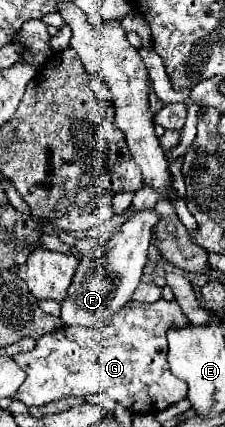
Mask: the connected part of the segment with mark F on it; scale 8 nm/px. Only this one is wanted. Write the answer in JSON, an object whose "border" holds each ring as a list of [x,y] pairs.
{"border":[[[151,210],[137,212],[117,232],[115,238],[89,256],[83,256],[69,286],[69,296],[61,302],[61,320],[65,326],[103,328],[111,316],[133,300],[133,292],[141,282],[141,270],[147,264],[147,248],[153,240],[153,226],[159,216]]]}

